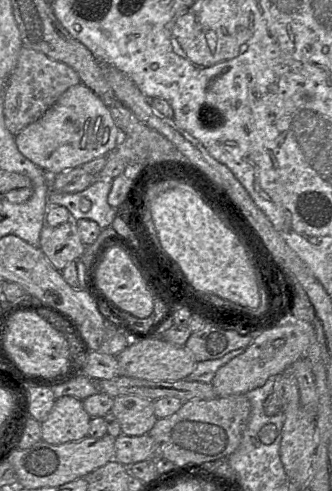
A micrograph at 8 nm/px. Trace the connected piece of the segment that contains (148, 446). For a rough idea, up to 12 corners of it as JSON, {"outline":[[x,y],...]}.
{"outline":[[149,434],[115,438],[115,458],[126,467],[155,459]]}

